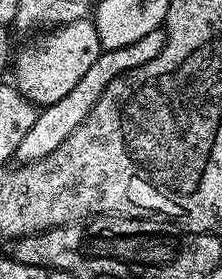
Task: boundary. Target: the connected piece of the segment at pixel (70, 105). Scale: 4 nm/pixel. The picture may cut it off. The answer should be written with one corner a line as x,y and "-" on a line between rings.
160,27
148,32
143,39
129,43
127,47
106,49
101,52
99,59
95,59
95,63
91,63
91,67
85,72
83,79
79,79
79,83
75,83
75,87
71,87
69,94
63,95
63,99
59,99
59,103
51,103
38,112
31,131
27,131
27,135
23,135
23,143
19,143
16,160
24,163
43,159
43,155
51,155
51,151
55,151
55,147
59,147
59,143
63,143
63,139
67,139
67,135
71,135
71,131
75,131
75,127
79,127
83,123
83,119
87,119
91,107
95,107
95,103
99,103
99,95
103,95
103,91
107,91
107,83
111,83
117,77
122,77
124,73
135,67
143,67
143,63
155,59
155,55
159,55
159,51
163,51
164,46
165,31

